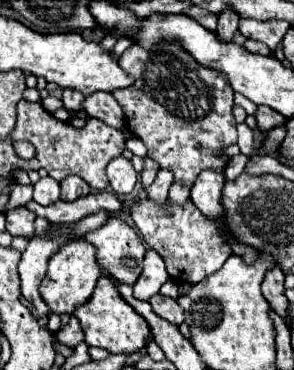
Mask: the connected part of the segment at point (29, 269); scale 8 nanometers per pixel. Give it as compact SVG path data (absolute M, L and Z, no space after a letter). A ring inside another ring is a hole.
M59 236L55 240L45 240L45 238L33 238L27 250L21 256L19 262L19 276L21 276L21 294L31 302L33 310L31 314L39 318L47 318L51 314L51 308L43 302L39 294L39 284L47 272L47 260L49 256L63 244L67 242L65 236Z

